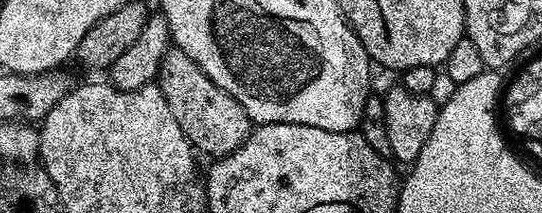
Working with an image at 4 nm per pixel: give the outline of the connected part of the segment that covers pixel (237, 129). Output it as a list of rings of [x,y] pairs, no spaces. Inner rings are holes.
[[[169,47],[160,64],[158,84],[162,95],[166,95],[166,103],[170,103],[170,111],[174,111],[174,119],[178,119],[178,127],[182,127],[193,150],[201,154],[209,153],[209,158],[219,159],[234,152],[252,134],[254,122],[246,115],[246,111],[242,111],[242,103],[226,95],[226,91],[222,91],[222,87],[218,87],[218,83],[214,83],[214,79],[210,79],[210,75],[206,75],[206,71],[202,71],[202,67],[198,67],[198,63],[186,55],[186,51]]]

